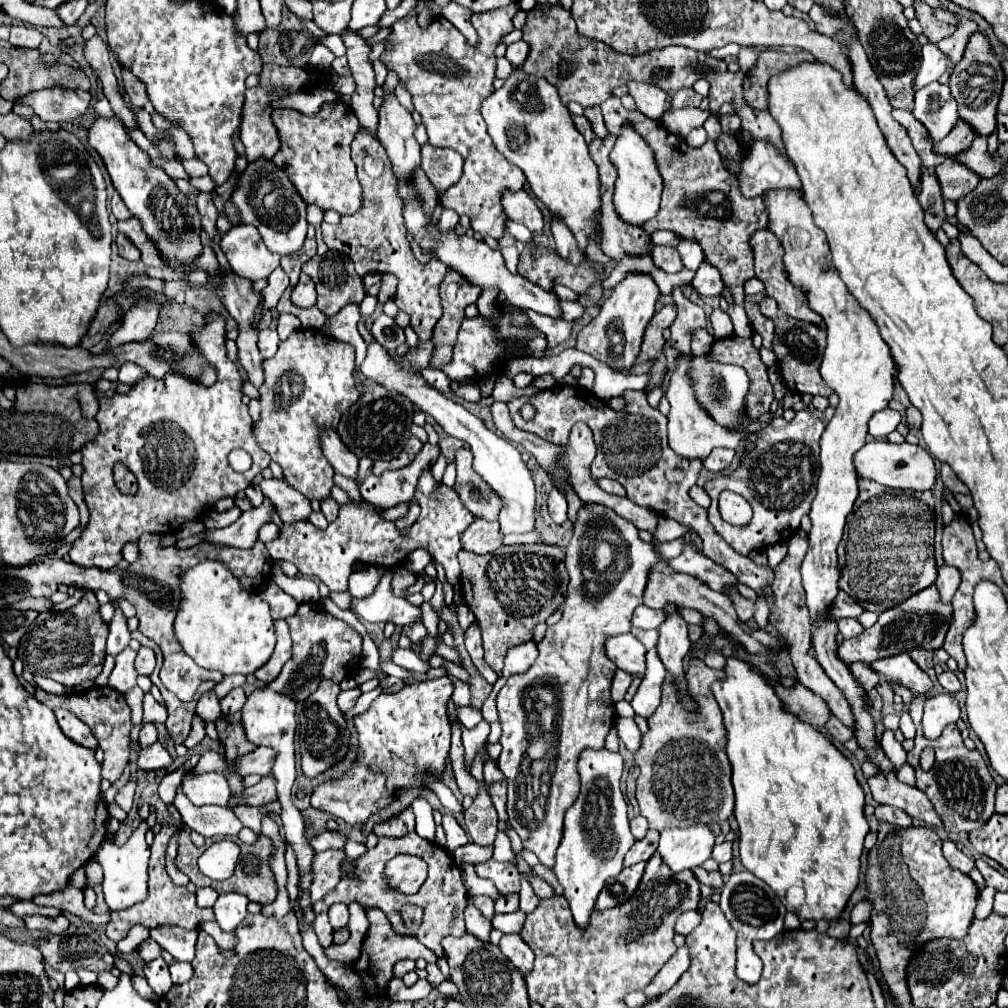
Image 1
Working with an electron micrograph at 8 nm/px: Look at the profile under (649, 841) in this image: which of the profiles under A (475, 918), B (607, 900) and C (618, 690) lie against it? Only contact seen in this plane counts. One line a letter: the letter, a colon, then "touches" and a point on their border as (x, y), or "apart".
A: apart
B: touches (635, 863)
C: apart

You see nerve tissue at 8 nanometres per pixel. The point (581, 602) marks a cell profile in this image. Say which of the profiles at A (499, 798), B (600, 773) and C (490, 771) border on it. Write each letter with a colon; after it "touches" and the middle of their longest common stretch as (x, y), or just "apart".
A: touches (506, 801)
B: touches (573, 801)
C: touches (500, 770)

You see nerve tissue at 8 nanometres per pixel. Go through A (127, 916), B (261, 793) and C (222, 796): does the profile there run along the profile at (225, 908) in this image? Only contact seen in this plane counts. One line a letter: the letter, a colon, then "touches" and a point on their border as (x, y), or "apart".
A: touches (214, 913)
B: apart
C: apart

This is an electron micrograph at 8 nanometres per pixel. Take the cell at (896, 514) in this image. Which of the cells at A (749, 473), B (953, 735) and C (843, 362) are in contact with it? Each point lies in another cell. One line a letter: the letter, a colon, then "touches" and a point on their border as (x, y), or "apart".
A: apart
B: apart
C: touches (845, 524)

